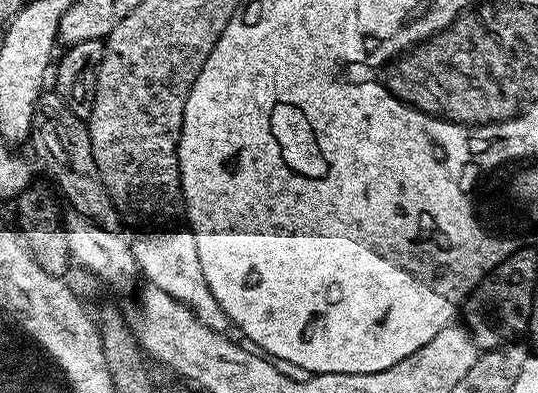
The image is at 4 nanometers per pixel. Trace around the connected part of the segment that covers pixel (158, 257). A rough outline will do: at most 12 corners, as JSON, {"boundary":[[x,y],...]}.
{"boundary":[[191,229],[130,240],[140,274],[226,334]]}

